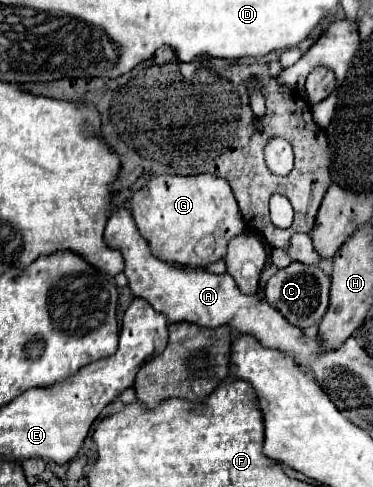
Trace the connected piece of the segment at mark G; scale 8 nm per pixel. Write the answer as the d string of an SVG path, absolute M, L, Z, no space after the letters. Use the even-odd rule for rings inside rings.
M214 174L156 176L132 194L130 212L152 254L156 254L164 262L188 266L208 266L222 260L228 242L248 230L230 184ZM204 236L214 238L214 252L208 258L200 258L196 254L196 244Z

